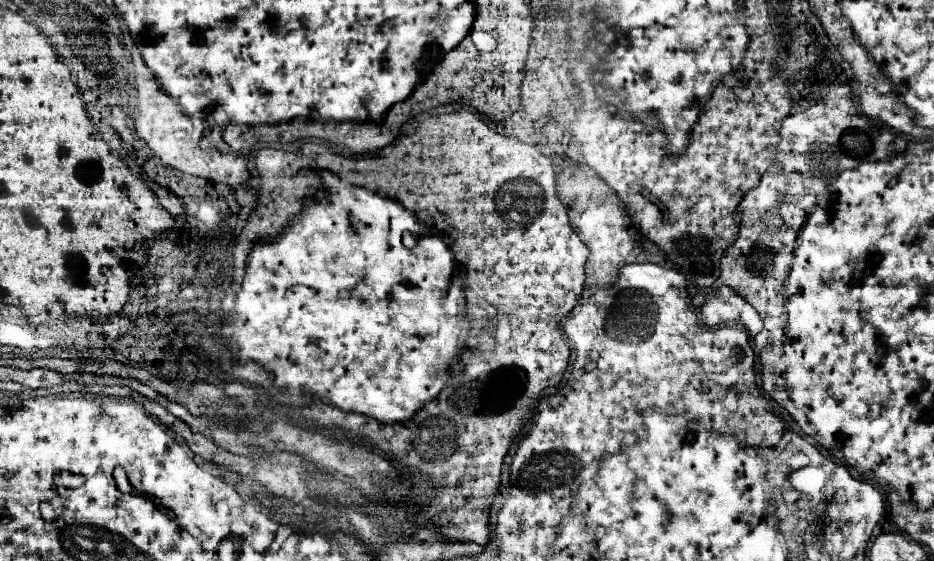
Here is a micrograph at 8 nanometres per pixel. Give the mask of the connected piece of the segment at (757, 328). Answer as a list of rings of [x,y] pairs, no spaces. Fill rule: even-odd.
[[[748,307],[748,311],[750,311],[750,313],[748,313],[746,317],[742,317],[742,319],[740,319],[740,323],[750,331],[750,335],[756,335],[756,333],[760,333],[760,331],[762,331],[762,319],[758,317],[758,313],[756,313],[754,309],[750,309],[750,307]]]

